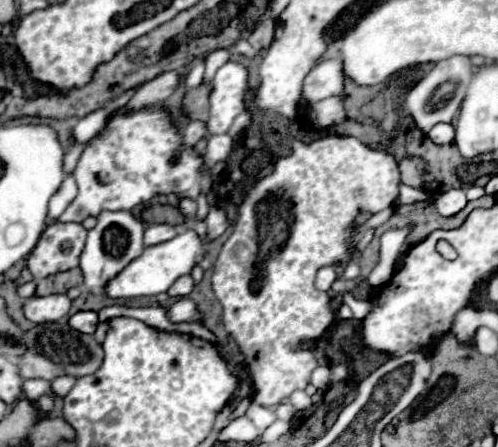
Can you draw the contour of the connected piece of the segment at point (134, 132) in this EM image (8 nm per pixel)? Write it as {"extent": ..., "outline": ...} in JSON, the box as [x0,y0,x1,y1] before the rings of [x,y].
{"extent":[60,107,212,223],"outline":[[[146,107],[136,113],[116,115],[106,127],[106,133],[88,141],[86,151],[78,159],[74,171],[78,195],[62,213],[60,221],[82,223],[86,217],[96,217],[100,211],[128,211],[158,193],[176,193],[178,197],[186,195],[196,199],[200,191],[212,187],[212,175],[200,169],[202,157],[194,153],[194,149],[182,151],[180,161],[172,163],[174,151],[180,147],[180,137],[164,109]]]}

